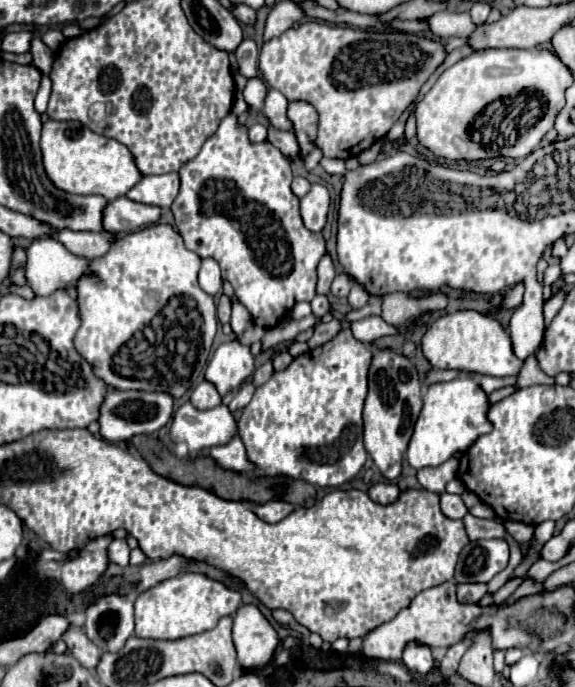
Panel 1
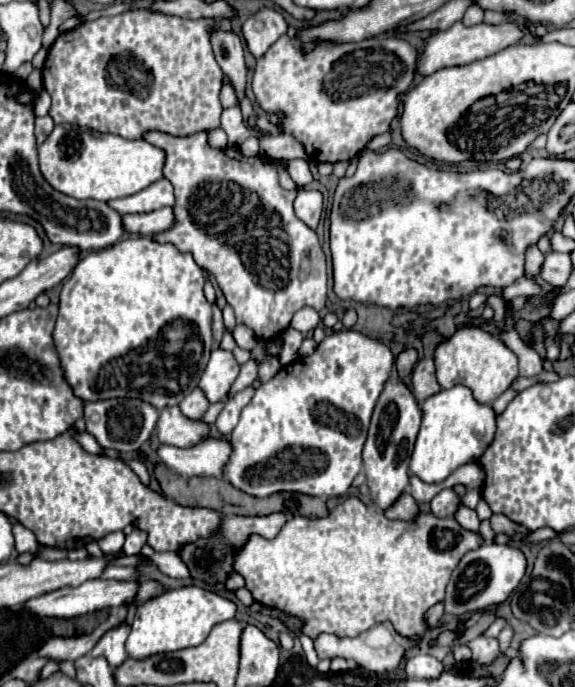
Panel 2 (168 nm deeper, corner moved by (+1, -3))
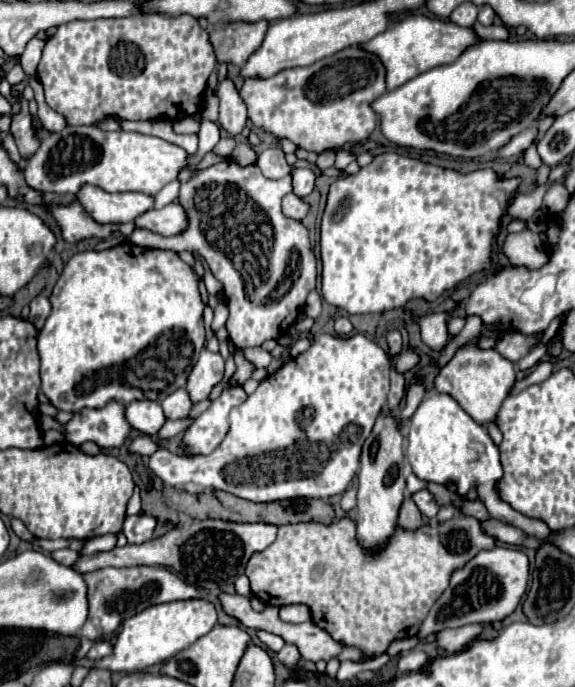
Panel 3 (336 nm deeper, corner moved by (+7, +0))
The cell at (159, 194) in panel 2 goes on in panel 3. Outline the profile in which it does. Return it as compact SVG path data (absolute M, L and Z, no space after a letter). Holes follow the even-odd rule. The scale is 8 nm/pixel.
M82 186L78 196L84 210L92 214L92 218L100 224L108 222L132 222L136 216L144 214L154 206L154 196L144 192L120 192L110 194L96 186Z

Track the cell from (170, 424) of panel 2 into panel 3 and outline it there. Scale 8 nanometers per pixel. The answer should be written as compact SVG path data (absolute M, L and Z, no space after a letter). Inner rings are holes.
M152 400L130 402L126 408L126 416L128 416L128 422L134 426L134 430L140 430L142 434L148 434L148 436L156 436L166 422L162 406Z

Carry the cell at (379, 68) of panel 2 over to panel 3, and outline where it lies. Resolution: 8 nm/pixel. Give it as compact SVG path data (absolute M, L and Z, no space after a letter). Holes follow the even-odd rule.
M350 46L334 56L318 60L316 64L304 68L288 68L270 78L248 78L240 88L240 96L248 106L248 116L254 126L264 128L272 136L288 138L298 148L322 154L334 148L344 148L346 144L364 142L378 124L378 114L372 110L372 102L386 92L386 68L382 60L366 52L364 48Z

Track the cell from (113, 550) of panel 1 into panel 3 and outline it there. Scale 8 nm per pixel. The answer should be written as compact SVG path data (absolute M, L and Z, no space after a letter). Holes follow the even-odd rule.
M136 514L136 516L128 516L124 520L122 532L124 532L128 544L142 544L152 538L154 526L156 526L156 518L146 516L146 514Z

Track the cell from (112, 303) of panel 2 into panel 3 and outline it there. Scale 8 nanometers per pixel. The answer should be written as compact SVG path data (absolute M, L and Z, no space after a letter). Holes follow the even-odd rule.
M116 244L106 250L86 250L78 252L70 258L70 262L64 266L52 294L50 294L50 304L52 312L44 324L44 328L38 334L38 354L40 354L40 378L42 378L42 392L48 396L48 400L58 408L66 412L78 412L80 408L100 408L110 400L124 400L124 402L134 402L134 400L154 400L162 402L168 394L172 394L178 388L186 386L186 380L204 348L206 340L206 330L204 330L204 320L202 320L202 310L204 302L198 290L198 280L194 270L172 250L154 250L154 248L140 248L136 244Z

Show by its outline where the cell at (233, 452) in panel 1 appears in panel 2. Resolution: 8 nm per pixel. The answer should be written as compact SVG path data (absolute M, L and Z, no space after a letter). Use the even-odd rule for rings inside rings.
M206 439L192 447L160 445L156 453L166 467L174 469L184 479L190 479L196 475L202 475L202 477L224 475L224 467L226 467L230 451L232 447L228 441Z

